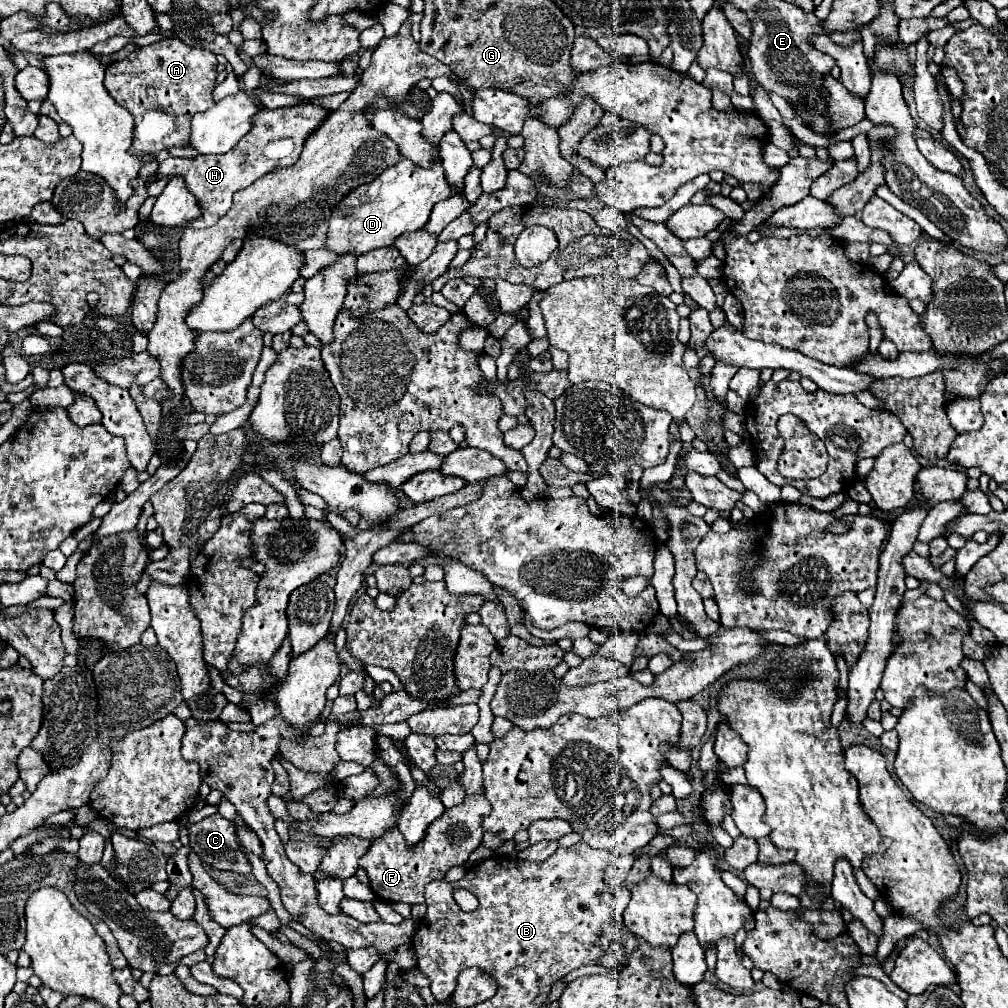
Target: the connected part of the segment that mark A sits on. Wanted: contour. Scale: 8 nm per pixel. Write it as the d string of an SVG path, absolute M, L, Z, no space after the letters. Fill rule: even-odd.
M170 37L142 47L106 67L104 87L116 103L126 107L134 117L132 151L158 155L162 149L186 145L192 115L216 105L212 97L216 65L216 55L212 51L190 47L178 37Z

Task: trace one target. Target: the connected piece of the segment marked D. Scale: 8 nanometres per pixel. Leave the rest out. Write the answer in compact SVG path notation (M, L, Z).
M400 159L394 167L388 167L382 175L378 175L372 183L360 185L340 199L328 219L330 227L326 233L324 249L336 255L354 253L356 257L360 257L370 249L390 247L394 239L402 233L422 229L432 207L448 197L452 197L452 187L448 187L448 181L444 179L442 165L424 171L408 159Z

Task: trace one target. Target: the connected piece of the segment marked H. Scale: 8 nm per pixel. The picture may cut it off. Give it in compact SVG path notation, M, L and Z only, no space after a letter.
M282 107L282 109L264 109L260 113L256 113L252 117L252 129L224 155L198 155L198 157L168 157L166 161L160 163L156 175L152 177L152 181L156 177L172 177L172 175L184 175L186 179L186 186L188 190L196 195L196 199L200 201L200 207L202 207L202 215L200 219L192 219L188 221L184 227L211 227L214 225L222 215L226 215L226 211L232 207L232 195L248 185L252 185L256 179L276 171L276 169L282 169L282 167L290 167L296 163L296 159L300 159L300 153L302 153L302 145L306 141L306 137L322 125L322 121L326 119L326 111L320 109L320 107Z

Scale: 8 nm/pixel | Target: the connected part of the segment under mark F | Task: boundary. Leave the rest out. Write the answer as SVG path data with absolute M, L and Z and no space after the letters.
M474 747L462 753L462 761L464 761L462 785L466 789L464 803L458 805L458 807L446 809L444 815L440 819L436 819L436 823L432 823L432 827L428 827L428 839L424 839L424 843L420 843L420 847L416 847L416 851L408 851L403 835L400 835L400 831L396 831L396 827L394 827L394 829L386 831L386 835L380 837L376 843L372 843L370 849L368 849L368 853L360 859L360 867L366 869L366 873L370 877L370 889L376 893L378 899L382 899L382 901L404 901L408 905L424 903L424 887L426 887L426 883L436 881L436 879L444 879L446 871L450 867L454 867L454 865L464 865L468 861L470 853L482 843L484 831L480 827L480 821L490 811L488 801L484 799L484 795L480 795L480 791L482 791L482 763L480 763Z

